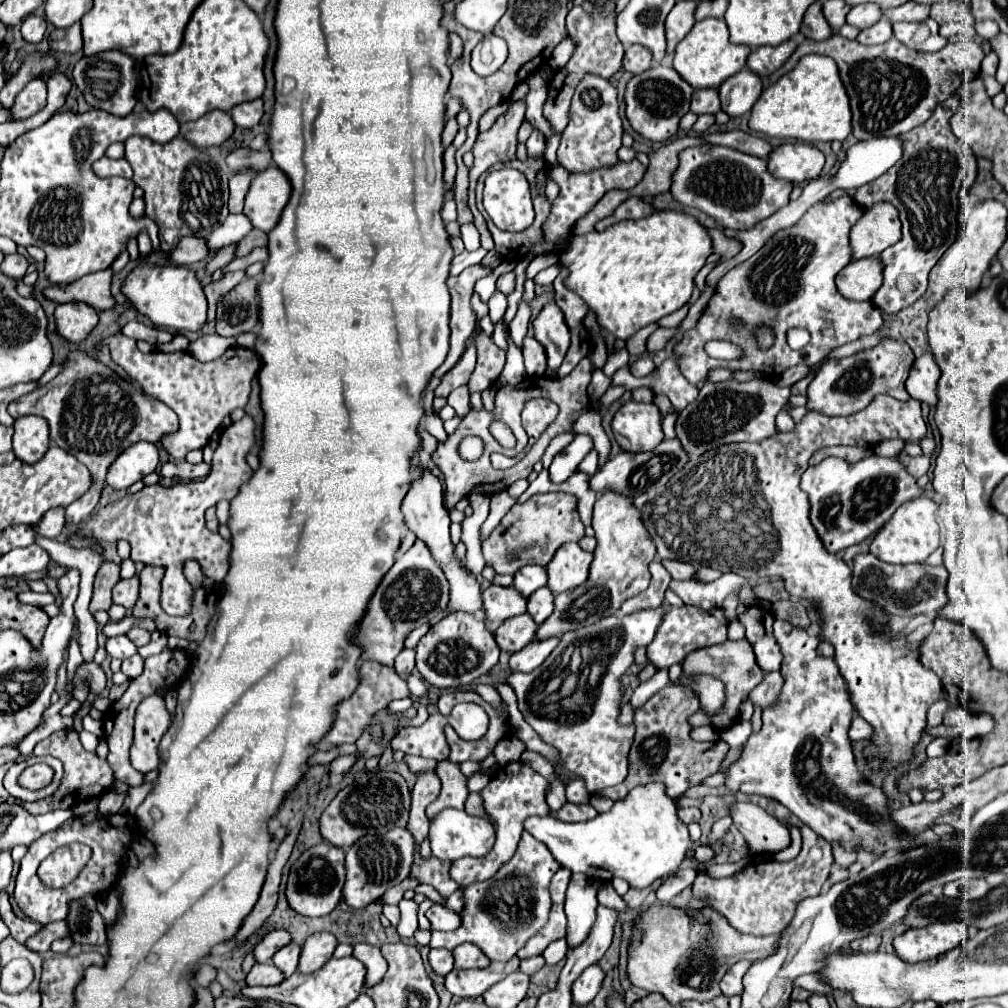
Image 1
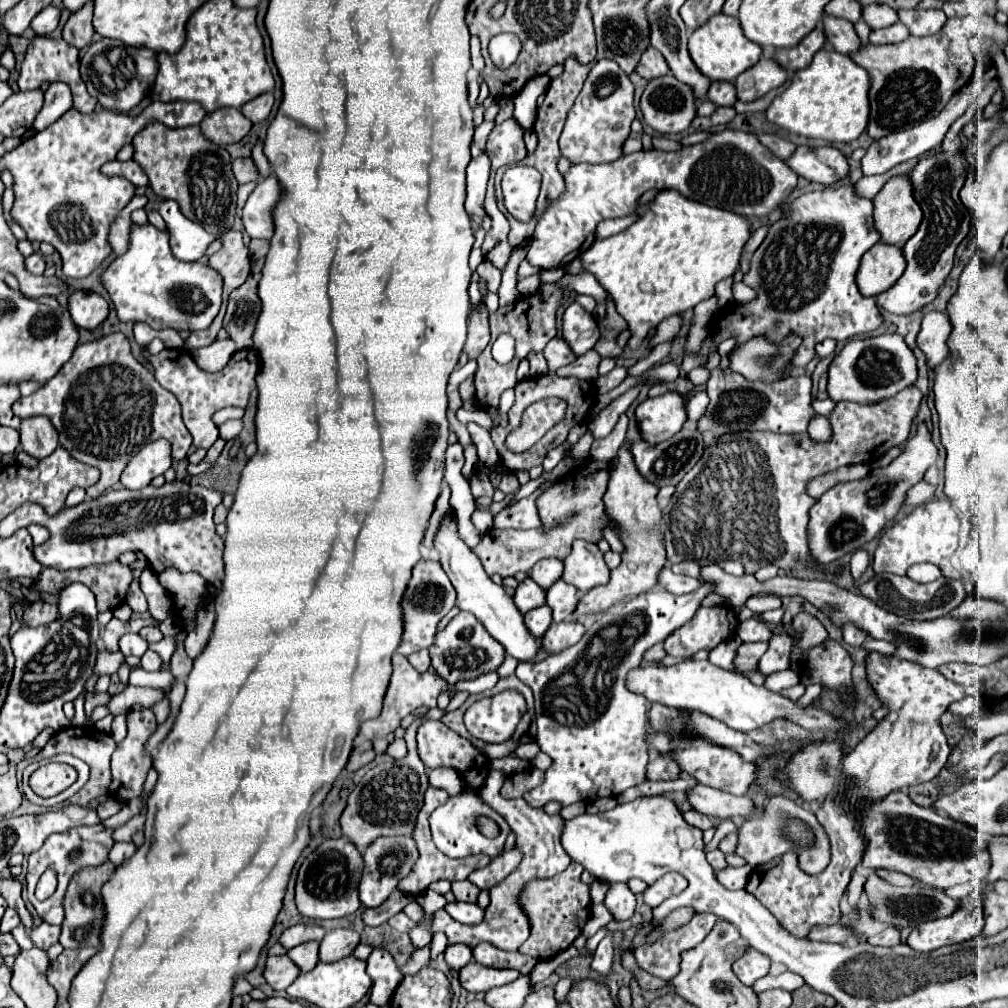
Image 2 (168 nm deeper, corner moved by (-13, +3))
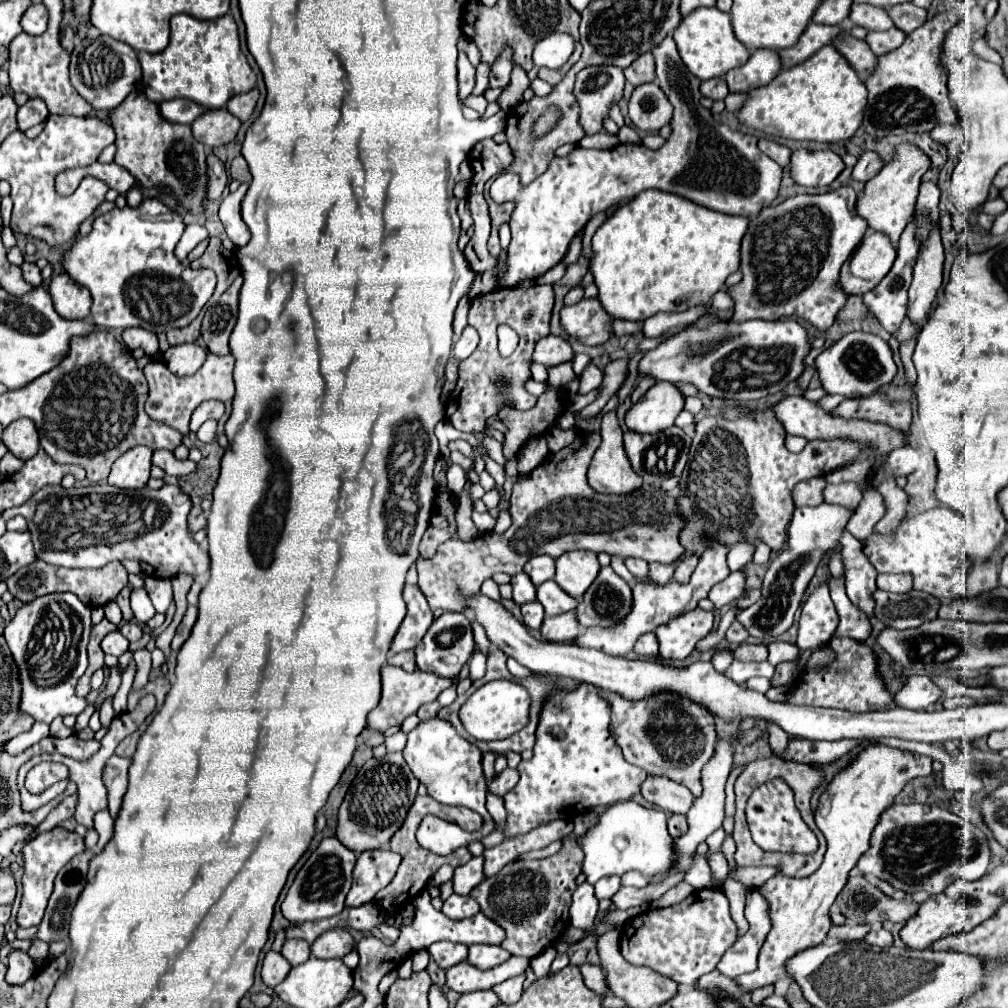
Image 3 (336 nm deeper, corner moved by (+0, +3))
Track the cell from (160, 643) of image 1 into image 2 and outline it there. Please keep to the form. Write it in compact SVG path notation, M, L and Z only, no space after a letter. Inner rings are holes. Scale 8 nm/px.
M173 636L163 638L161 642L149 644L149 648L151 648L151 650L155 650L155 652L163 658L163 662L169 662L169 660L171 660L171 656L173 656L173 652L175 652L175 638L173 638Z

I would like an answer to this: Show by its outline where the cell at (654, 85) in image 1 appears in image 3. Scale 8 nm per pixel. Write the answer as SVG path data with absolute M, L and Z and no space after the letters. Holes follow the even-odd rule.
M658 84L636 86L630 98L630 120L644 132L658 132L672 120L672 104Z

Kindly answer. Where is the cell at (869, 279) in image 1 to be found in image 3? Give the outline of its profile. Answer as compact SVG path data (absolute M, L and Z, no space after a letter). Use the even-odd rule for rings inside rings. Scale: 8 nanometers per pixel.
M868 232L856 252L844 262L840 270L838 286L844 294L870 292L888 274L896 258L896 248L890 244L886 234Z

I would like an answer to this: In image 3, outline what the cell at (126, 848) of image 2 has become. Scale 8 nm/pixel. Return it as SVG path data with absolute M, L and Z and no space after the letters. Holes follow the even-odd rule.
M108 810L96 812L96 816L94 816L94 828L96 828L96 832L100 834L100 840L98 840L98 846L96 846L96 850L100 852L100 850L104 850L104 846L106 846L106 844L112 840L112 836L114 836L114 820L110 818Z

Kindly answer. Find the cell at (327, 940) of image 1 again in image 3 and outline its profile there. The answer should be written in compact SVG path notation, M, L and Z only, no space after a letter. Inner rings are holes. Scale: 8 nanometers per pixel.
M328 930L318 936L310 950L312 956L328 960L328 958L344 958L354 948L354 938L346 930Z

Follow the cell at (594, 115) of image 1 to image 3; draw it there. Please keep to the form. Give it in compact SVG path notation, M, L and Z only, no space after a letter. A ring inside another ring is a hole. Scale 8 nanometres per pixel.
M588 66L576 74L574 96L580 106L580 126L586 136L604 128L610 106L618 104L624 92L624 74L616 66Z

